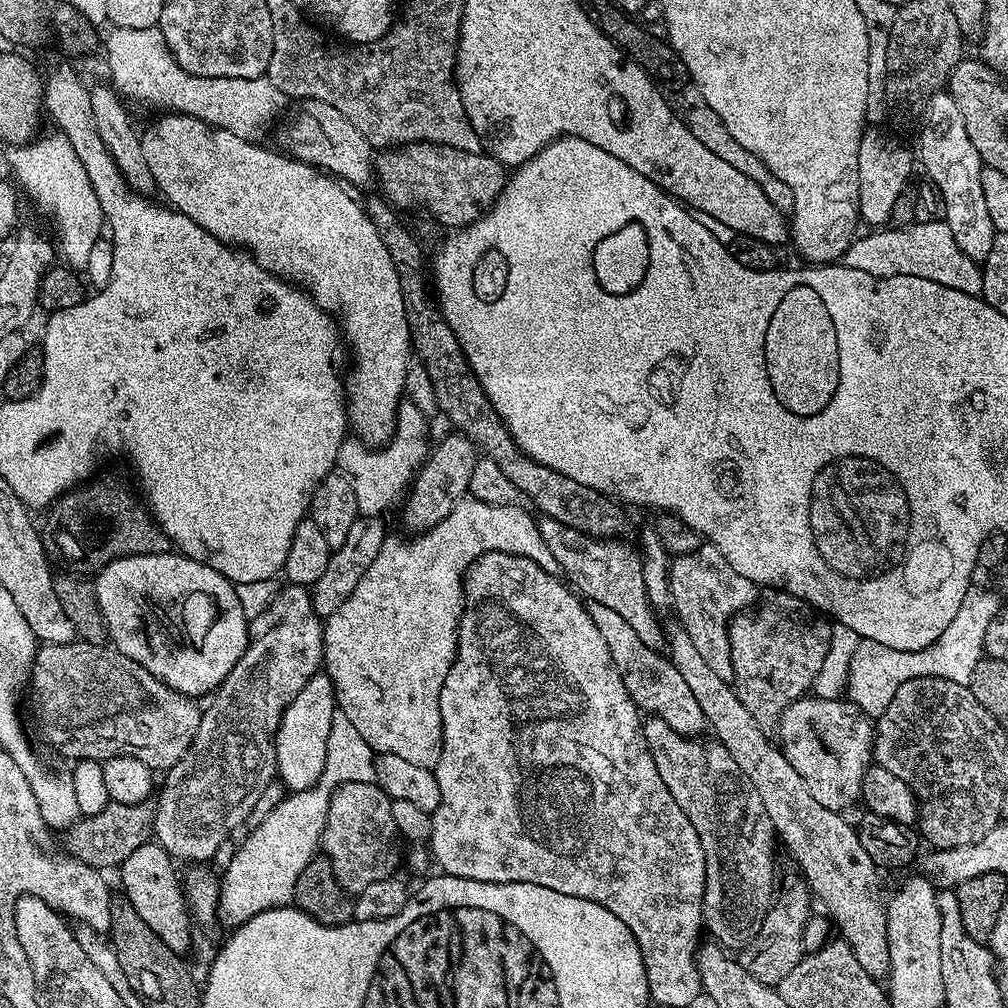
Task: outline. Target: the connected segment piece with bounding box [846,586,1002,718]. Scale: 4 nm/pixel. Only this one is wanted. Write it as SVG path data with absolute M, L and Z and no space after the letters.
M979 586L969 588L962 598L962 606L958 606L958 614L954 614L954 622L946 626L946 630L933 644L917 652L890 650L890 646L882 646L873 640L860 642L853 652L854 672L849 672L846 689L846 694L854 694L852 703L858 707L866 706L865 716L879 718L886 706L890 706L898 686L910 678L933 676L967 685L970 674L974 674L974 666L978 666L984 656L986 629L990 622L994 622L1002 607L1001 597L993 589L992 592Z

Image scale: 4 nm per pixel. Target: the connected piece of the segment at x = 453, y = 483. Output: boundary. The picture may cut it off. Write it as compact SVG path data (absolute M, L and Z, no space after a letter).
M451 434L440 445L433 447L427 459L420 465L410 487L406 492L404 504L404 524L409 533L427 532L429 528L438 526L459 500L468 496L470 474L474 470L474 462L478 458L478 449L472 441L459 434Z

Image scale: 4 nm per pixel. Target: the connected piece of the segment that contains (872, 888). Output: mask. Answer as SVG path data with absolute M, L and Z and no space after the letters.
M672 622L666 628L666 652L672 664L686 678L694 702L702 706L707 727L720 744L738 762L738 770L758 790L762 806L770 818L779 843L792 851L796 859L799 875L808 885L811 895L816 896L828 907L827 913L840 927L839 935L854 950L854 958L862 965L862 970L875 978L887 977L890 973L890 946L888 945L888 913L885 901L880 901L880 880L875 862L862 847L860 833L843 819L841 813L830 810L806 790L806 782L798 775L798 770L790 766L783 752L774 743L767 731L742 706L735 687L724 680L698 654L690 634L679 622Z

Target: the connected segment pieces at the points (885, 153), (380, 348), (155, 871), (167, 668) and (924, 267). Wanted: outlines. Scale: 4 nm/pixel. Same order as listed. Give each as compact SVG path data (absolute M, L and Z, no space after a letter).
M879 127L867 129L859 142L858 152L858 200L860 220L869 227L878 228L891 221L894 203L898 195L909 185L914 156L894 137Z
M162 116L148 129L143 129L140 137L142 158L146 158L146 166L150 166L158 192L177 212L198 222L202 230L223 244L249 253L272 275L303 288L317 306L338 318L343 343L345 340L352 347L352 373L348 380L346 376L348 427L355 439L368 446L387 444L396 433L396 411L405 395L412 332L408 329L397 271L372 217L343 192L345 189L331 175L321 169L291 159L279 151L271 152L263 148L263 143L243 140L238 138L238 134L230 134L230 130L215 128L213 124L193 116Z
M149 842L138 846L126 862L122 862L118 869L122 894L138 910L142 922L162 938L166 946L177 954L184 954L184 951L192 944L192 926L189 909L186 907L185 890L182 887L181 877L176 877L177 865L171 856L159 842Z
M171 551L146 554L145 556L123 556L117 560L110 561L106 567L99 569L95 576L96 601L100 607L102 618L105 624L108 625L108 640L111 647L115 648L117 652L126 654L126 658L134 658L134 662L138 662L138 666L150 670L150 674L154 674L159 680L163 680L176 692L181 692L184 696L193 698L200 698L203 692L205 694L211 693L220 687L220 684L226 678L226 674L230 674L230 670L242 658L242 654L248 645L248 625L250 620L242 610L232 581L226 579L222 574L218 574L218 570L214 570L197 560L191 560L189 556Z
M926 220L905 228L888 226L868 233L869 236L857 235L852 245L844 251L842 262L850 270L863 270L865 274L875 276L930 278L930 282L962 290L962 294L981 295L981 265L958 250L958 242L954 242L954 234L950 234L950 226L943 220Z

